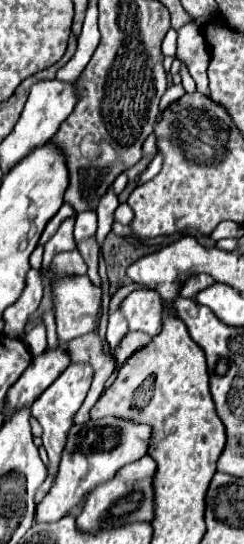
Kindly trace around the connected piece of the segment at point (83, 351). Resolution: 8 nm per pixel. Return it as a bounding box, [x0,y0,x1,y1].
[66,333,114,423]

